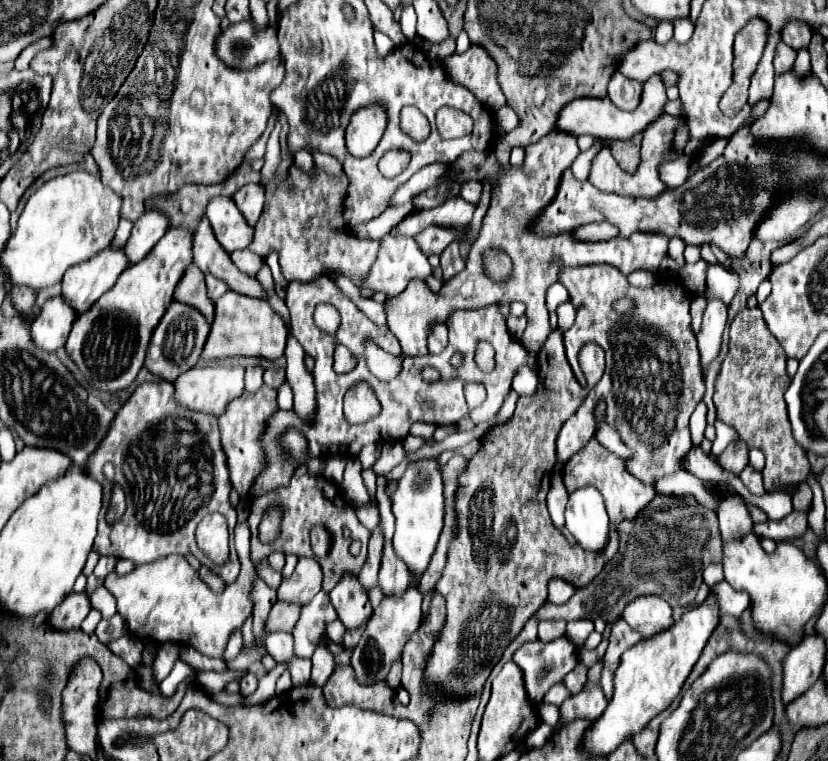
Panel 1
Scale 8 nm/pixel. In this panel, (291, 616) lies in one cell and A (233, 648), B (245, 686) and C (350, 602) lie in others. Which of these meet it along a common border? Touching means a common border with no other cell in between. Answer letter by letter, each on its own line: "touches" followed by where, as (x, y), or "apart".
A: apart
B: apart
C: apart

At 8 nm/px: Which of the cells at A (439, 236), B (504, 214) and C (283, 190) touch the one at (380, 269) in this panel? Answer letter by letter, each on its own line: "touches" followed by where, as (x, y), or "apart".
A: touches (420, 247)
B: touches (406, 287)
C: touches (371, 267)

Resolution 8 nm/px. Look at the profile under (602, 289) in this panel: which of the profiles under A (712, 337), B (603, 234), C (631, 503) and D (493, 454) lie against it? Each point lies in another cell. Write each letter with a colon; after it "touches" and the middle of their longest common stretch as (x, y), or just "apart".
A: touches (698, 352)
B: apart
C: touches (635, 476)
D: touches (579, 406)

